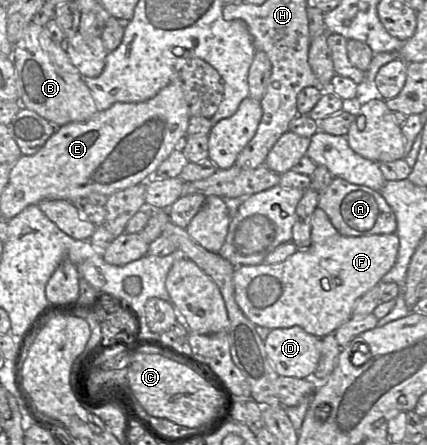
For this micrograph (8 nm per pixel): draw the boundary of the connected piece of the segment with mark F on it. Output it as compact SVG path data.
M320 208L311 217L311 246L276 264L244 265L235 269L235 300L255 325L268 328L299 326L322 338L353 316L356 302L379 284L394 266L399 249L396 233L341 235Z

